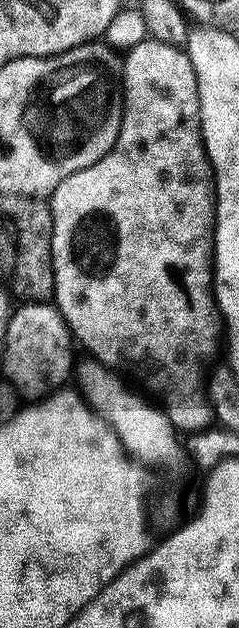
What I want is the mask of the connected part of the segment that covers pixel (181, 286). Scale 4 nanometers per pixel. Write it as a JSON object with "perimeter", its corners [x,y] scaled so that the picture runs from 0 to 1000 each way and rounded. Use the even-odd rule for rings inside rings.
{"perimeter":[[[607,64],[556,73],[510,92],[510,148],[519,151],[519,183],[502,193],[502,209],[485,228],[377,268],[343,268],[209,311],[222,341],[218,417],[230,449],[226,486],[301,529],[305,540],[356,545],[402,573],[448,584],[477,576],[640,576],[598,594],[653,621],[686,621],[703,608],[770,615],[799,596],[820,596],[854,583],[854,575],[929,551],[929,505],[904,486],[891,463],[891,373],[904,366],[904,293],[887,261],[854,234],[849,210],[837,209],[837,154],[820,116],[782,84],[749,72],[657,64]]]}

